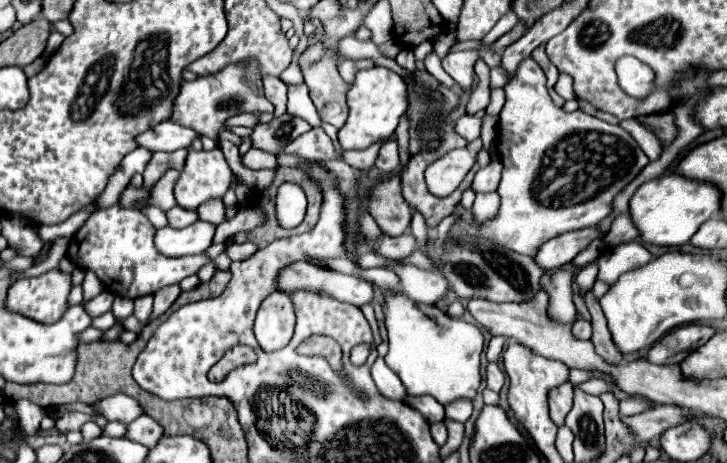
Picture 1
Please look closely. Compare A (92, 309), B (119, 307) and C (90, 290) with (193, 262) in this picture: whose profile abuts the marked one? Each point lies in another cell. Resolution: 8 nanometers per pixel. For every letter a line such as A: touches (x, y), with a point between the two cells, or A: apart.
A: touches (110, 291)
B: touches (123, 296)
C: touches (97, 276)

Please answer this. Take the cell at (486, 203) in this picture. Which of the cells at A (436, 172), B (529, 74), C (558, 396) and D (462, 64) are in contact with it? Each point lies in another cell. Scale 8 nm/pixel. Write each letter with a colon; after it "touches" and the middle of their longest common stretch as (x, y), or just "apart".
A: apart
B: touches (491, 216)
C: apart
D: apart

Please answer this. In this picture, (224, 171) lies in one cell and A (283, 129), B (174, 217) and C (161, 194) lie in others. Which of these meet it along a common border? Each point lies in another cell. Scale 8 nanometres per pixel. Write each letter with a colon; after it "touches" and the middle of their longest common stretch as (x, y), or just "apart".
A: apart
B: touches (186, 207)
C: touches (173, 192)

